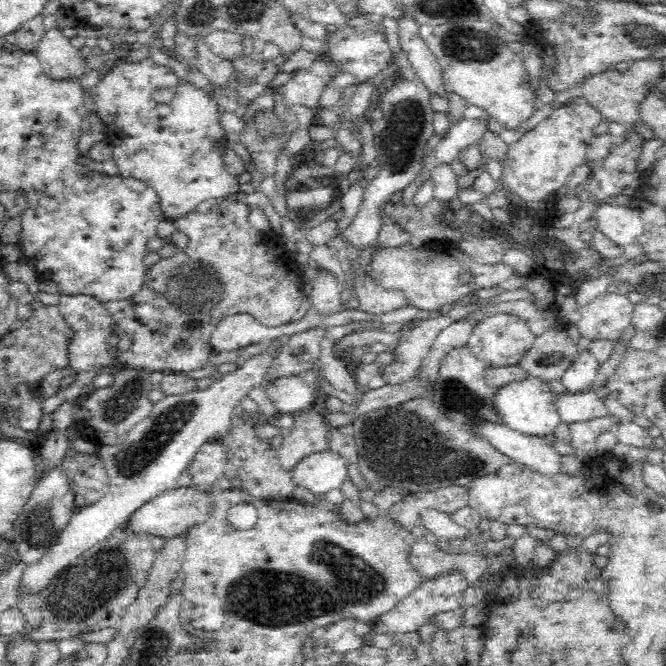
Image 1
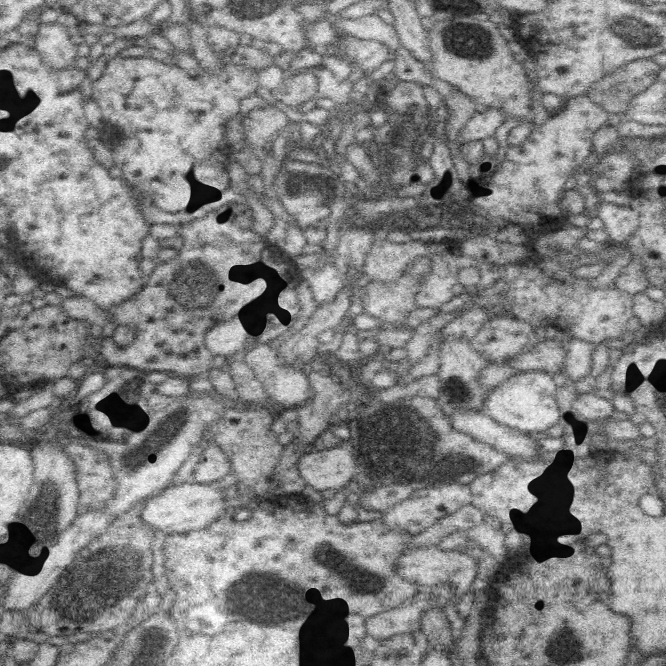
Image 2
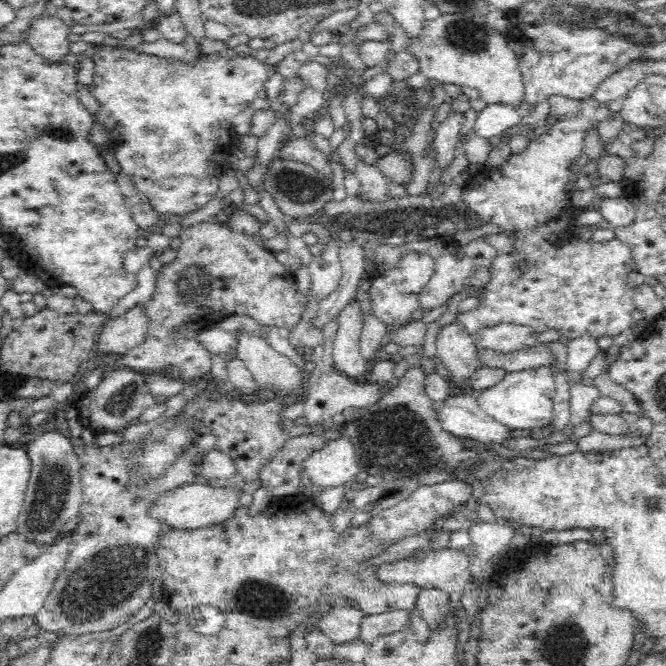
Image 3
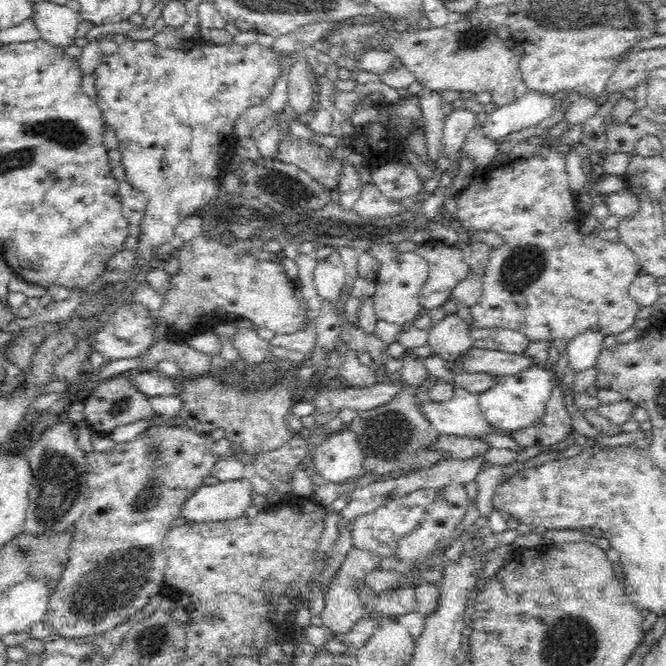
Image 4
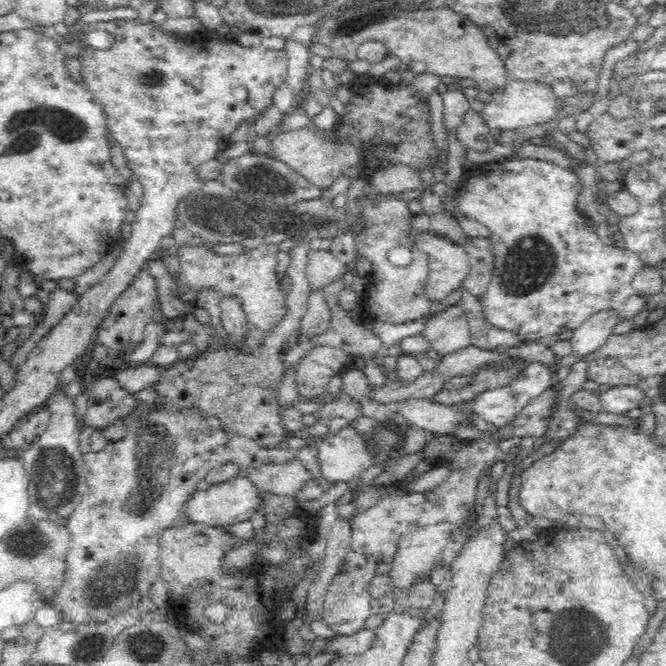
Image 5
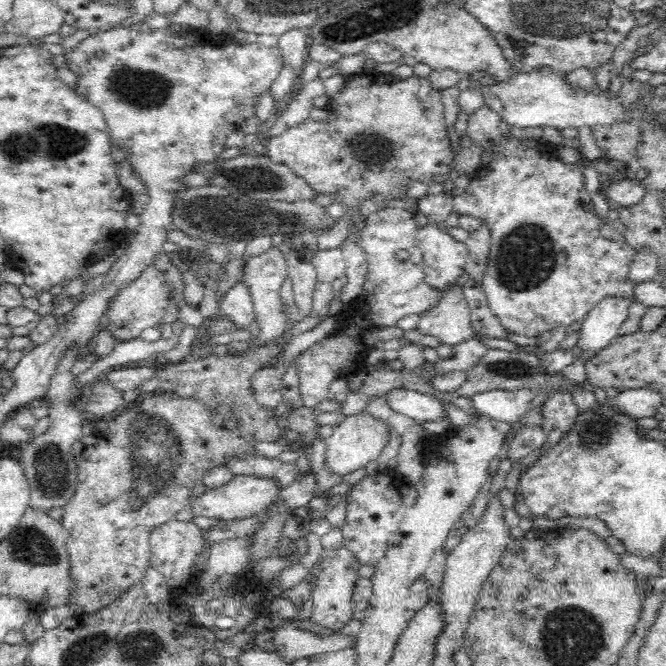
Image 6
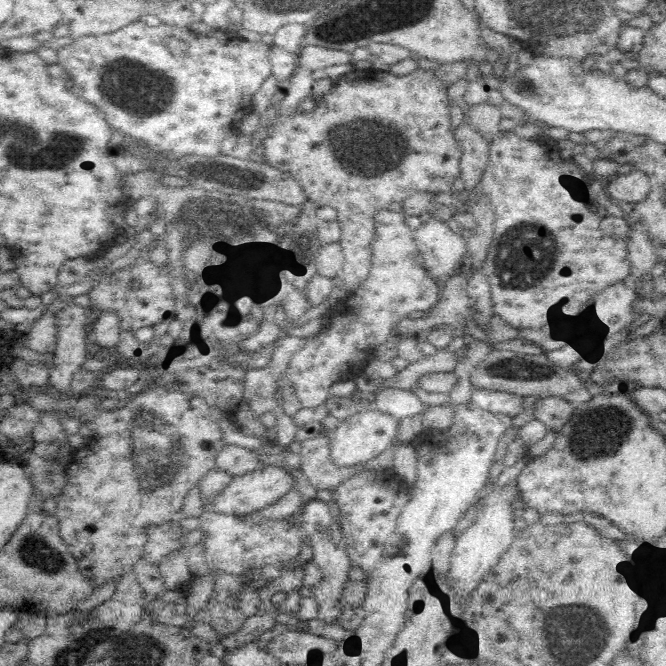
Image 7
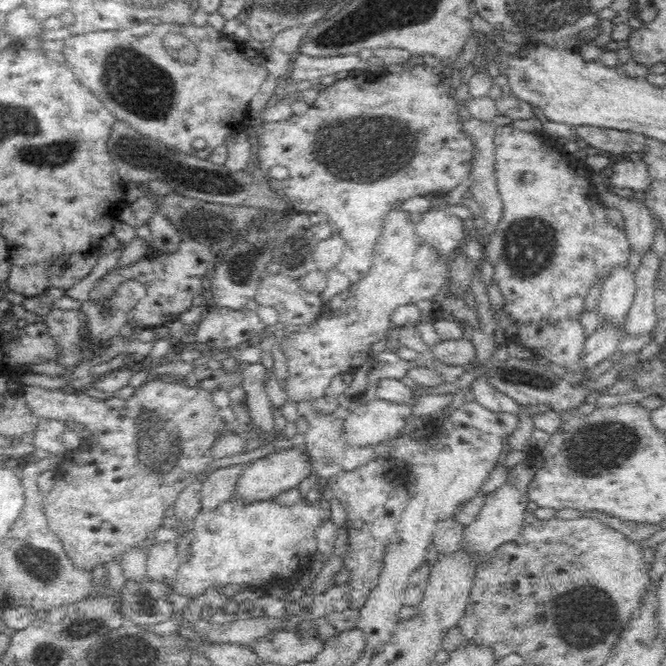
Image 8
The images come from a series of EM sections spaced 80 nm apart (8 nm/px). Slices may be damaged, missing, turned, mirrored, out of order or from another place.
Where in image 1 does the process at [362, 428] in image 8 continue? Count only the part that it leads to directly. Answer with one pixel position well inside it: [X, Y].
[320, 473]

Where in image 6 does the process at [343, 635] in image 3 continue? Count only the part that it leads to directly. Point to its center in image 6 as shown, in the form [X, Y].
[334, 600]

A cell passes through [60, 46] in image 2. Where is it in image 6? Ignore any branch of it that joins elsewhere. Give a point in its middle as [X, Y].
[33, 16]

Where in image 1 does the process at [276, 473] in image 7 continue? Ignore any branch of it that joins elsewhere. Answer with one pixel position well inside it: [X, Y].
[168, 516]

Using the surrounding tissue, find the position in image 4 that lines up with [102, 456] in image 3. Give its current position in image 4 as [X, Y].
[106, 460]

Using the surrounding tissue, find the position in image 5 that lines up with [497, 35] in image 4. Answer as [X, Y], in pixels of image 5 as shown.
[480, 27]

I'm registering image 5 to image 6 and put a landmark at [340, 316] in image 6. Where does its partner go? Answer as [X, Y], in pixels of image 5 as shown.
[335, 317]

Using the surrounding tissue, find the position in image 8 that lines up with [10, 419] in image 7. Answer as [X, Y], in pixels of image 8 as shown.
[9, 423]

